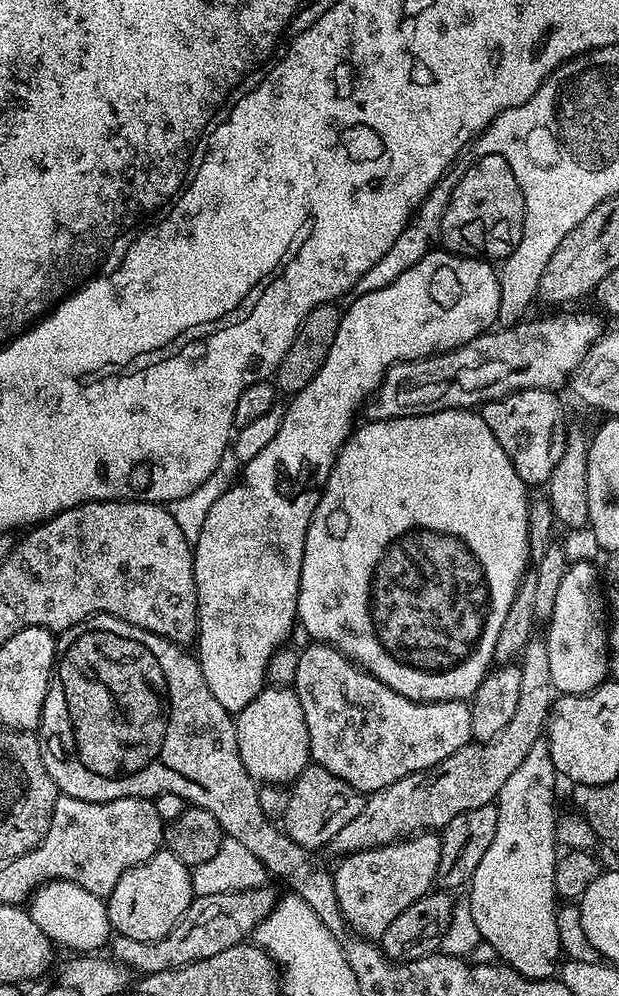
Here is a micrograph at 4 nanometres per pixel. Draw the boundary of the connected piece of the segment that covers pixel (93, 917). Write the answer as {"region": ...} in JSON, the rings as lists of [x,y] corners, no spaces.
{"region":[[[49,880],[33,891],[27,901],[26,910],[34,918],[38,930],[46,934],[53,945],[69,948],[72,954],[96,954],[109,943],[113,935],[112,924],[108,921],[108,905],[101,897],[82,890],[74,882]]]}

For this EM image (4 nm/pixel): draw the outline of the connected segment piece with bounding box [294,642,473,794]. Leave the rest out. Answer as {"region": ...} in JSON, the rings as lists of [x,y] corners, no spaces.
{"region":[[[312,642],[307,648],[299,649],[299,654],[294,691],[298,702],[302,702],[302,714],[306,714],[306,730],[310,734],[310,750],[312,751],[311,759],[315,763],[321,764],[326,770],[330,770],[330,774],[338,774],[338,778],[342,778],[342,782],[350,782],[350,786],[354,786],[354,790],[358,790],[362,794],[377,792],[390,786],[390,782],[398,782],[398,778],[406,778],[415,772],[438,766],[438,762],[442,762],[442,758],[450,758],[450,754],[462,750],[462,746],[473,743],[470,730],[470,707],[465,701],[446,700],[435,704],[421,704],[419,700],[406,698],[402,694],[390,690],[390,686],[378,682],[378,678],[374,678],[359,664],[355,664],[352,659],[343,656],[336,648],[331,648],[329,644]]]}

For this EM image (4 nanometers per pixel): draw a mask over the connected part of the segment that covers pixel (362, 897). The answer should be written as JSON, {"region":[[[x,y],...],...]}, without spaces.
{"region":[[[418,832],[407,840],[347,853],[334,868],[334,890],[349,929],[357,936],[379,938],[406,906],[433,891],[439,853],[440,838],[436,832]]]}

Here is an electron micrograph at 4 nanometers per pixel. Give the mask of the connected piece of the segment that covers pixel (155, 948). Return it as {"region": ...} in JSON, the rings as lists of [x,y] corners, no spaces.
{"region":[[[270,888],[196,896],[174,930],[154,942],[138,942],[138,938],[113,935],[110,940],[111,959],[131,968],[133,973],[147,974],[174,970],[202,958],[211,958],[213,954],[222,954],[222,950],[230,950],[230,946],[245,943],[270,914],[278,899],[277,893],[272,893]]]}

